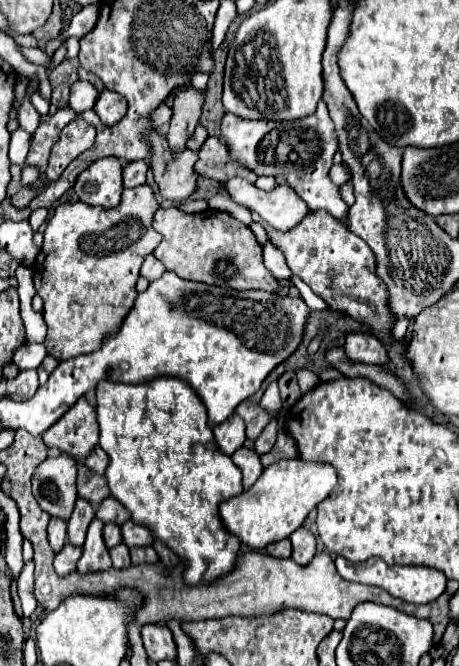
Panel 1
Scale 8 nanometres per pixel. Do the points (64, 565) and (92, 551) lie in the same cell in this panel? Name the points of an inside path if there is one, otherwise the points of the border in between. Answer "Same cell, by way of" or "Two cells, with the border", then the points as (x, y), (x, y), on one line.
Two cells, with the border (76, 572), (77, 561), (79, 561), (79, 559), (81, 558), (83, 552), (82, 546)

